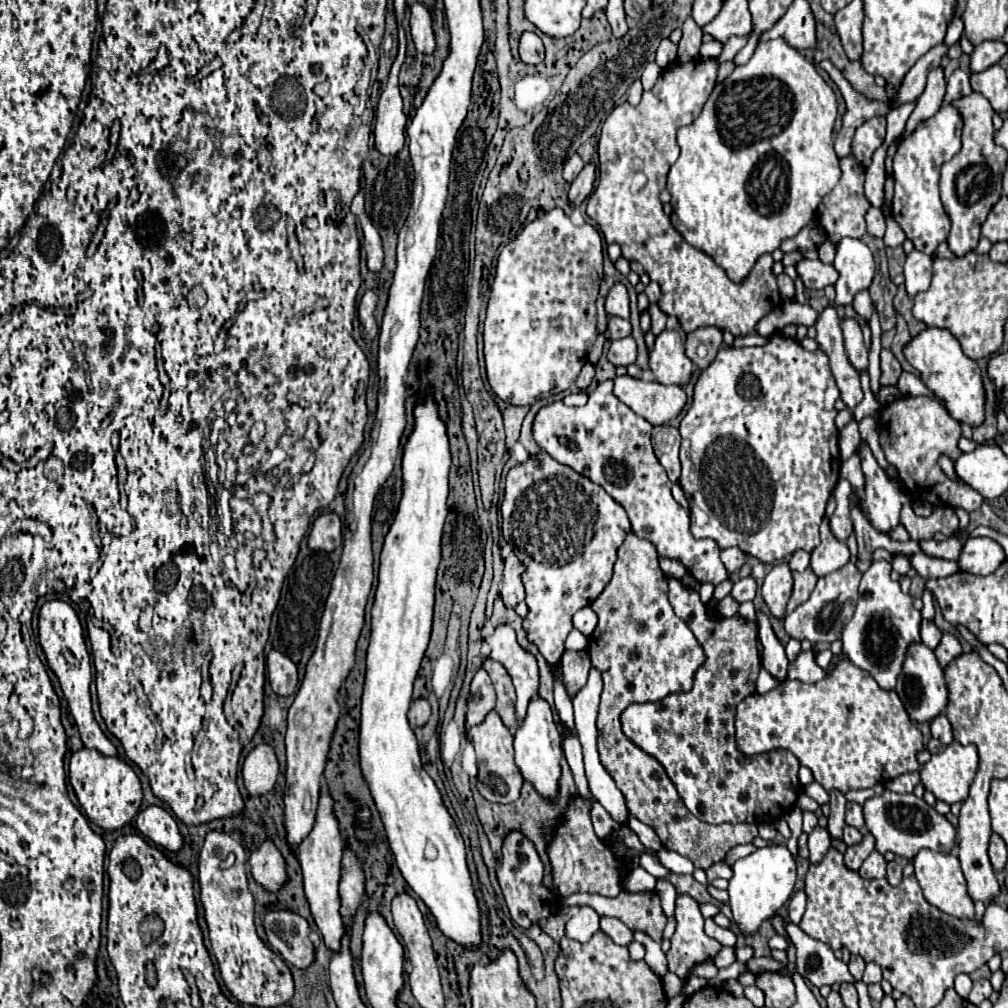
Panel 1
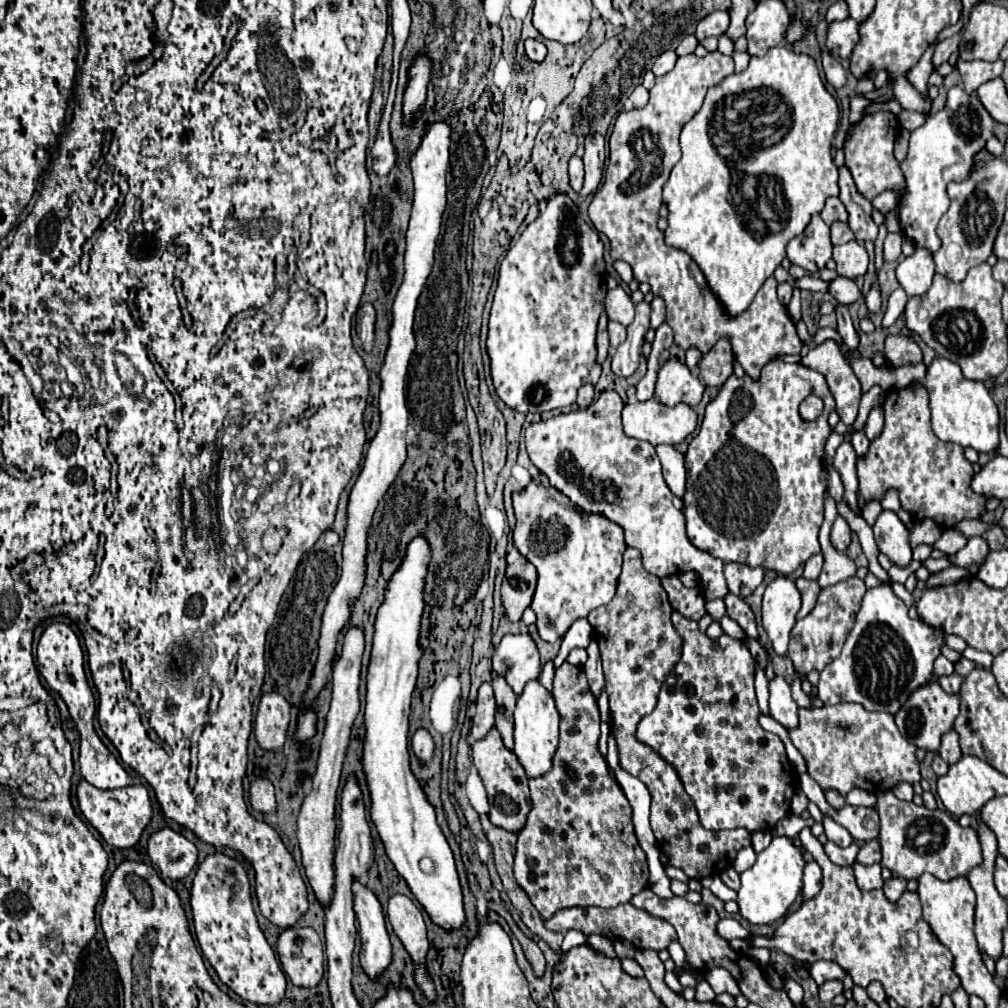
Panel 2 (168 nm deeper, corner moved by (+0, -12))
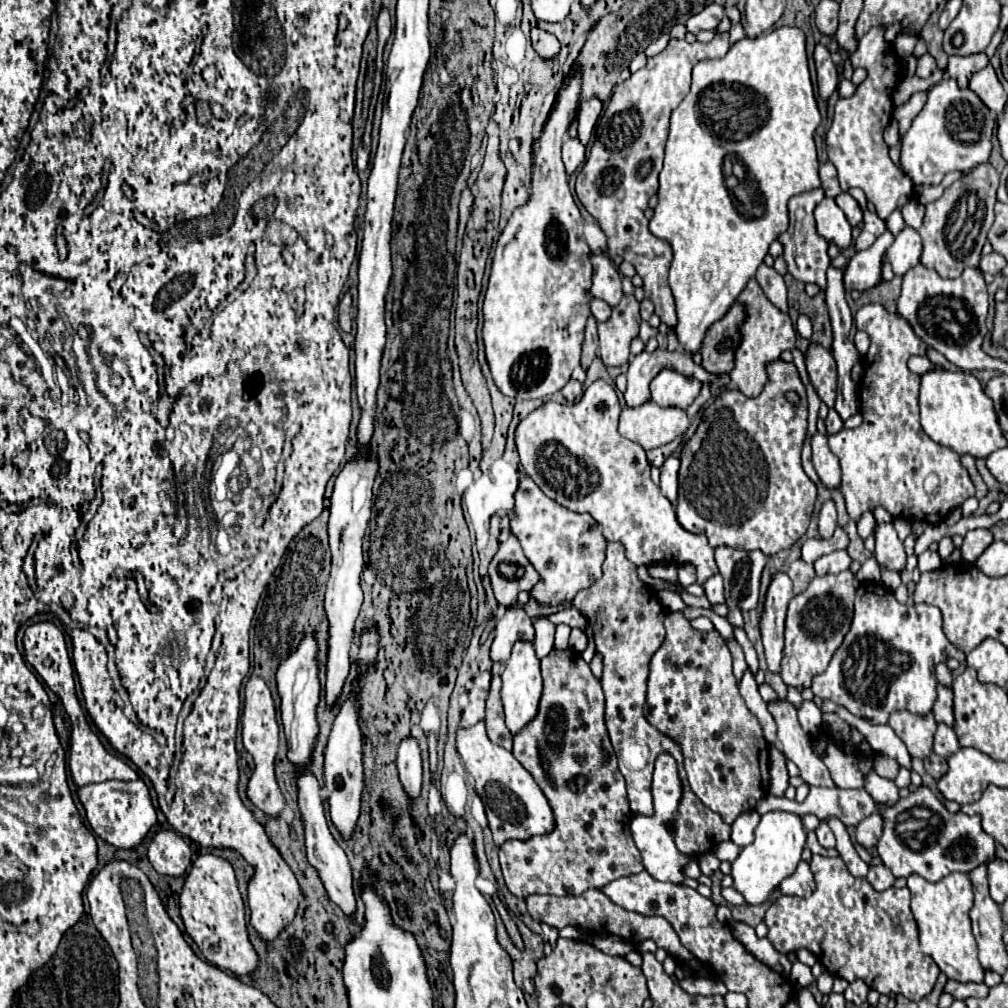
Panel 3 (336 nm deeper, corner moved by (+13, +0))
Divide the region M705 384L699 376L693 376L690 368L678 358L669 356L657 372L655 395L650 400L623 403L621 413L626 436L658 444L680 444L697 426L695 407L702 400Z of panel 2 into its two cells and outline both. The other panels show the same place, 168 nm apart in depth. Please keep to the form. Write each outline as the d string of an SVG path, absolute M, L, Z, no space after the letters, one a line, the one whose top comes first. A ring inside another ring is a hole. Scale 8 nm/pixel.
M669 356L657 372L655 397L666 406L687 404L695 409L702 400L705 384L699 376L693 376L690 368L678 358Z
M655 396L646 401L623 403L621 417L626 436L650 442L652 446L680 444L697 426L697 412L695 412L695 409L684 403L671 407L666 406L666 404L659 402L659 399L656 399Z

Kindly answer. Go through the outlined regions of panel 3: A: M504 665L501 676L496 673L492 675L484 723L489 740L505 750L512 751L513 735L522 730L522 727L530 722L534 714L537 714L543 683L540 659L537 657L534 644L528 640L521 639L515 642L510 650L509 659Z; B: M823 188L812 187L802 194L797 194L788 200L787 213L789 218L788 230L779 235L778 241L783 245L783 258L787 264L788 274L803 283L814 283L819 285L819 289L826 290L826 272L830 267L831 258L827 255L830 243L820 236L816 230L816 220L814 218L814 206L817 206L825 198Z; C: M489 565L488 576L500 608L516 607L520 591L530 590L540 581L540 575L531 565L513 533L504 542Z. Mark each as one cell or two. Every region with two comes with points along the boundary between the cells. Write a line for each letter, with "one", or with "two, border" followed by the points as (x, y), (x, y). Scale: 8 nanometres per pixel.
A: two, border (501, 676), (501, 689), (499, 692), (505, 725), (513, 734)
B: one
C: one

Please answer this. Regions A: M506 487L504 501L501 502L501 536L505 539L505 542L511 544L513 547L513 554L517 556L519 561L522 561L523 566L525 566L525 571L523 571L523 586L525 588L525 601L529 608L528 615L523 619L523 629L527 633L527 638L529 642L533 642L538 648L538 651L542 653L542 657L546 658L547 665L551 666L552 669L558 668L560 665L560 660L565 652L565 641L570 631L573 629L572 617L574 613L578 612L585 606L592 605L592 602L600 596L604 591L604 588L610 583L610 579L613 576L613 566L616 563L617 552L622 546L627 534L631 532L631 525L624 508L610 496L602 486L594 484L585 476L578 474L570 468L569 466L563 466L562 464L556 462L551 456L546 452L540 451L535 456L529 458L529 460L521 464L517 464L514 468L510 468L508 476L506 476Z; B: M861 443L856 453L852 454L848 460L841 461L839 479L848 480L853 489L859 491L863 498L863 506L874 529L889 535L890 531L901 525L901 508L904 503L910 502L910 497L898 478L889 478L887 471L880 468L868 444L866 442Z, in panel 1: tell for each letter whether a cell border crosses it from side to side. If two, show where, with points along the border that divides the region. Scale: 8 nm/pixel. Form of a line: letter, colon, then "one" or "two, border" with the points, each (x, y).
A: one
B: two, border (857, 452), (861, 472), (864, 476), (864, 487), (861, 493)

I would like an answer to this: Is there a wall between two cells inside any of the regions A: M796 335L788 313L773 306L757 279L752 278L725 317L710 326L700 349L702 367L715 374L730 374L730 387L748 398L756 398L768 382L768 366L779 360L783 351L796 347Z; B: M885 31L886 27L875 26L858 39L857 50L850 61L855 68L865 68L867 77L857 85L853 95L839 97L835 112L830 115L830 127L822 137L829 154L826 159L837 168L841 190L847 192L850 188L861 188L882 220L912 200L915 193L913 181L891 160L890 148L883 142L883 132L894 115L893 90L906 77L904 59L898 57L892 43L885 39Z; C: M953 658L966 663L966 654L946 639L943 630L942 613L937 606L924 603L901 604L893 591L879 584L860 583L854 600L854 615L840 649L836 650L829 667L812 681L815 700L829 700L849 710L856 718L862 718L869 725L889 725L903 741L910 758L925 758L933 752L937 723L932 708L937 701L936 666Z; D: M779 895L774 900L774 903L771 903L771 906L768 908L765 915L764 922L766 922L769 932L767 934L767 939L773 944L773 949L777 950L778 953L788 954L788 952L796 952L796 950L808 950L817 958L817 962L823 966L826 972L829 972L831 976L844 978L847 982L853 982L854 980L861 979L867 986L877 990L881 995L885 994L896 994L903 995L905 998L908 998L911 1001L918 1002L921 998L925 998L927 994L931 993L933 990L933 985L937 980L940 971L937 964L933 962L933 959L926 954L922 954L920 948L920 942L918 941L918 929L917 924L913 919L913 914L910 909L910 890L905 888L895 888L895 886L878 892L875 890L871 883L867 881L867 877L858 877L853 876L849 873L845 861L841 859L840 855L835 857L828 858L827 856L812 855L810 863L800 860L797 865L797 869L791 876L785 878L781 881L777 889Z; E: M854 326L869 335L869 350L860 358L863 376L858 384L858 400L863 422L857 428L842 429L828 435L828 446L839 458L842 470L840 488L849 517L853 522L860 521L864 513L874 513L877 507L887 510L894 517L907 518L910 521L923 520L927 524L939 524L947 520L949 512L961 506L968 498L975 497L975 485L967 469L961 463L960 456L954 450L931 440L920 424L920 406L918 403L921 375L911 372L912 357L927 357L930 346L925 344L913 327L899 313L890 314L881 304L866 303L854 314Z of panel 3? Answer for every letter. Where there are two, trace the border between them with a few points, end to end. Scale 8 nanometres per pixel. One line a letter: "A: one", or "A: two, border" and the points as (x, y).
A: two, border (737, 301), (744, 305), (746, 315), (739, 328), (741, 341), (730, 373)
B: one
C: two, border (931, 713), (926, 716), (919, 716), (907, 709), (901, 709), (888, 719), (888, 724)
D: two, border (810, 863), (809, 868), (815, 882), (815, 888), (811, 893), (808, 896), (779, 894)
E: one

